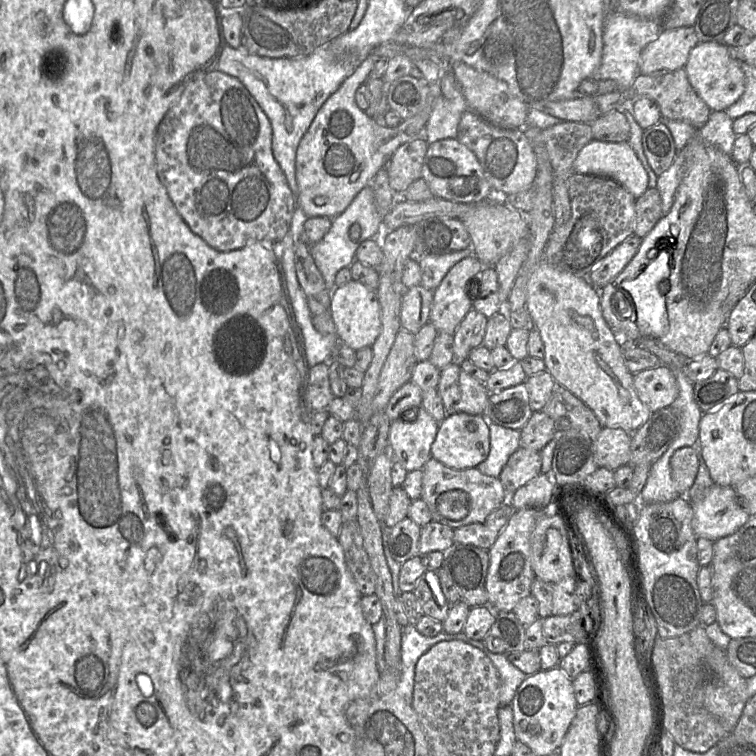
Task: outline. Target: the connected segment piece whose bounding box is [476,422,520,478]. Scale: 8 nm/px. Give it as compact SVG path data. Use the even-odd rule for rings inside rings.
M488 422L490 449L488 457L476 468L480 473L498 478L509 457L520 447L520 431Z

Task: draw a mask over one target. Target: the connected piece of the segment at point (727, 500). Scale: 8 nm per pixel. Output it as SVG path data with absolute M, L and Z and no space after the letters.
M713 484L704 497L692 503L691 526L696 537L712 542L736 532L750 518L740 505L734 487Z

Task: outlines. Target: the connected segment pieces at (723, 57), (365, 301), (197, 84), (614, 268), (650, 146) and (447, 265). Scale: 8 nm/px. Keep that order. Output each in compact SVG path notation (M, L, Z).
M699 42L691 51L684 66L688 81L697 95L711 111L725 111L745 90L742 63L732 56L730 48L722 42Z
M351 280L333 289L329 312L336 327L336 335L355 351L371 347L381 332L377 294L375 290L358 281Z
M213 70L205 76L191 82L159 124L155 142L155 161L158 178L165 187L179 215L190 230L215 250L232 251L243 248L252 241L275 243L279 245L280 241L289 232L290 227L299 220L296 197L291 191L284 173L273 156L271 139L272 130L270 122L254 97L237 78L218 70Z
M636 235L626 238L598 263L589 274L588 281L597 289L605 286L632 260L639 249L641 240Z
M663 122L643 131L642 147L649 165L657 176L669 169L677 150L673 137Z
M472 246L466 249L442 255L415 256L421 269L420 285L434 290L447 272L461 259L475 255Z

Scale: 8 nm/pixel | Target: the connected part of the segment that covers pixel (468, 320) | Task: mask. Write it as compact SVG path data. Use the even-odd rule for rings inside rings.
M471 309L453 333L454 362L468 359L470 352L483 343L487 320L482 313Z

